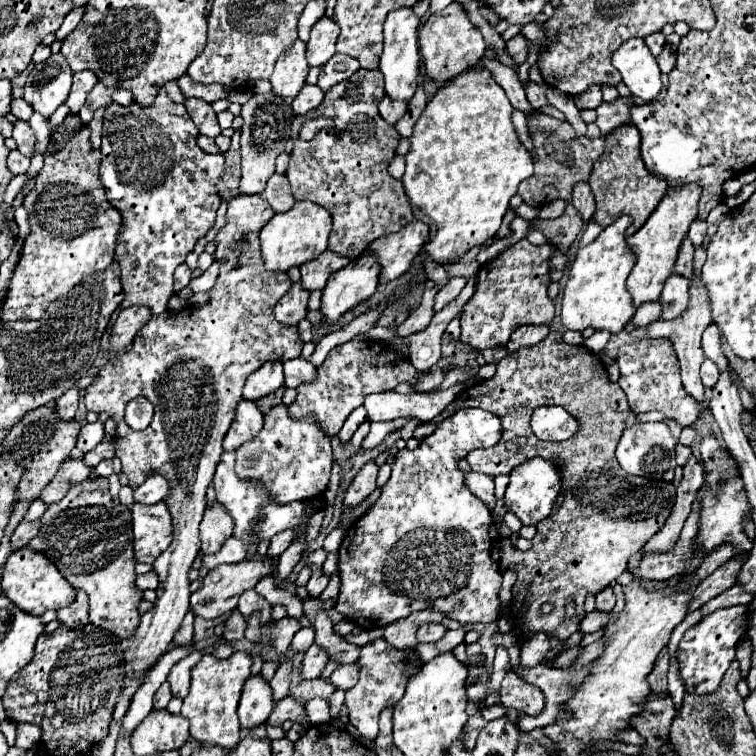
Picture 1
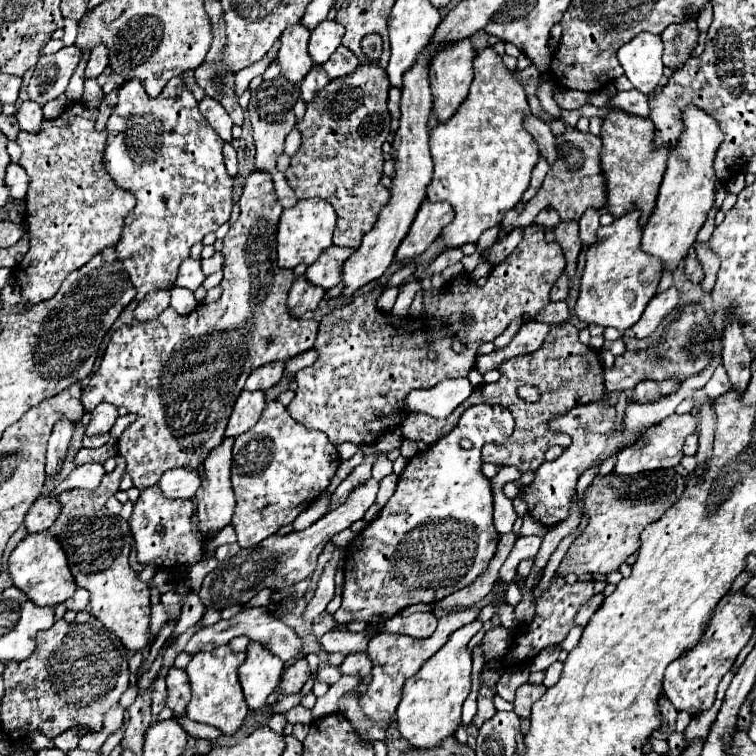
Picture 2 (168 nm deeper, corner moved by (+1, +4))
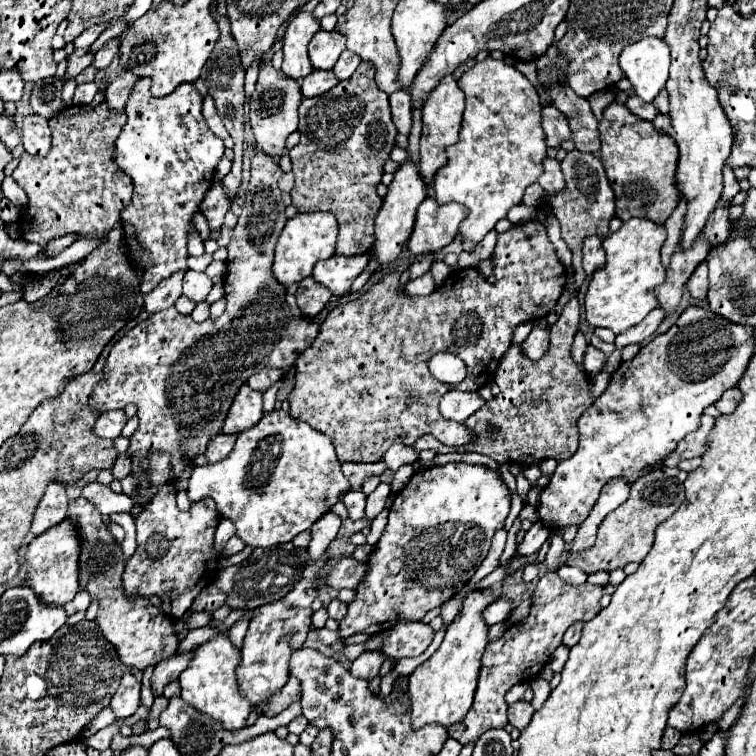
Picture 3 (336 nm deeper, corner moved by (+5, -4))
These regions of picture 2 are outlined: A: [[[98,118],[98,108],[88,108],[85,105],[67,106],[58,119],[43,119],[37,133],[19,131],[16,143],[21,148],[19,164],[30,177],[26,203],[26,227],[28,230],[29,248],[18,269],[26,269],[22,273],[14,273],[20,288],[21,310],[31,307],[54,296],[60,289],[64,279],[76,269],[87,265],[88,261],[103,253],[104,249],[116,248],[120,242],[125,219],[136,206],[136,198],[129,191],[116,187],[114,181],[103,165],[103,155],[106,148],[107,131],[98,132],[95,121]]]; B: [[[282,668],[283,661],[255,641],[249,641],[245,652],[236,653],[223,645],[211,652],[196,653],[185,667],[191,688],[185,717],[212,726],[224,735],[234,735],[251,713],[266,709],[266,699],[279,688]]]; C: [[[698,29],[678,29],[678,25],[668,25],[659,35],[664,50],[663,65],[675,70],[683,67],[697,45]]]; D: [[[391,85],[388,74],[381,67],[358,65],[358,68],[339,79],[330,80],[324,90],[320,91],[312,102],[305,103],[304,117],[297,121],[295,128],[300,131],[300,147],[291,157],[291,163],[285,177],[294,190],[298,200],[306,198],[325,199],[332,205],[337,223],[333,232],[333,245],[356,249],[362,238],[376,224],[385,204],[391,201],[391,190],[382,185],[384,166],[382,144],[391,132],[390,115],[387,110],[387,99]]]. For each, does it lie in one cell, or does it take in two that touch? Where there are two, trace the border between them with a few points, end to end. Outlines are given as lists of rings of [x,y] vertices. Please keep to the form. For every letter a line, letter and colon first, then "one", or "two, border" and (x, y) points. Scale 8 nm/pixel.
A: one
B: two, border (245, 651), (245, 658), (237, 669), (237, 677), (242, 689), (243, 699), (250, 713)
C: one
D: one

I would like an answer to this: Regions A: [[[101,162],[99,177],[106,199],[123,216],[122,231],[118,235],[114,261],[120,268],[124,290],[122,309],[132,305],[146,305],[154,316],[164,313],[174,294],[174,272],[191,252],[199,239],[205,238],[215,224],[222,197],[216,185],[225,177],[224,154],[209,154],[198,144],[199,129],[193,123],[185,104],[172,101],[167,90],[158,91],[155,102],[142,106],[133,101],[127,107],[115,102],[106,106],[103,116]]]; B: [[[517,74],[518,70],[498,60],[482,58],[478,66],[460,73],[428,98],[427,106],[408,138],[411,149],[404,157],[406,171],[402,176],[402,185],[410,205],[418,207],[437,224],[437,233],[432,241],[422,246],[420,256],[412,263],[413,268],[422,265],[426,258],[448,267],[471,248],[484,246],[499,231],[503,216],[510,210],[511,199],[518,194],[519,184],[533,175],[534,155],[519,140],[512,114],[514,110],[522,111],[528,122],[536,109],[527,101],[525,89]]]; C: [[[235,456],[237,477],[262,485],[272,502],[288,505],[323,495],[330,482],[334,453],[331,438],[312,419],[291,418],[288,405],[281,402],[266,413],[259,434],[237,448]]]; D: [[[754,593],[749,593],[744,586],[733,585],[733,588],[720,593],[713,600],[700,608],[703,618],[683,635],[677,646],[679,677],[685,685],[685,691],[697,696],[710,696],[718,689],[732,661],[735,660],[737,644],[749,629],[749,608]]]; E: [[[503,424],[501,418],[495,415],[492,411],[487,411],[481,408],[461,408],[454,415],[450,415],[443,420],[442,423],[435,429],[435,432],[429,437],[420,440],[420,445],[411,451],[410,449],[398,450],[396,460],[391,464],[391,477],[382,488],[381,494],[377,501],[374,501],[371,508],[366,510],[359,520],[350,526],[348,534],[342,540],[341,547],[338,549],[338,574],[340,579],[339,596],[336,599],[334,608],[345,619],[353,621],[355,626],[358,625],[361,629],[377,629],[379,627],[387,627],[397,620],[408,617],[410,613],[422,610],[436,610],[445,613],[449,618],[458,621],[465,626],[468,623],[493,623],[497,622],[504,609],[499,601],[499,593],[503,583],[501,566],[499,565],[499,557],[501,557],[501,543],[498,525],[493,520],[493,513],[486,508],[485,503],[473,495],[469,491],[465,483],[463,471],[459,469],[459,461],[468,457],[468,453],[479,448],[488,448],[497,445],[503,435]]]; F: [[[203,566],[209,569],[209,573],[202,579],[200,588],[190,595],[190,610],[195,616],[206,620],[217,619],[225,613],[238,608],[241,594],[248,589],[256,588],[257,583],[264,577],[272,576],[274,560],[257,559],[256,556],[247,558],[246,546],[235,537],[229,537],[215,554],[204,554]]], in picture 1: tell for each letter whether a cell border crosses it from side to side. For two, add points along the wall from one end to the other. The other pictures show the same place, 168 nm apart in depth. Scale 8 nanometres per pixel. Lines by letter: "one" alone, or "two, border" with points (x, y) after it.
A: one
B: two, border (479, 65), (484, 66), (504, 90), (513, 110)
C: one
D: two, border (747, 606), (734, 604), (732, 606), (719, 607), (704, 616)
E: one
F: two, border (246, 558), (237, 562), (219, 564), (209, 570)

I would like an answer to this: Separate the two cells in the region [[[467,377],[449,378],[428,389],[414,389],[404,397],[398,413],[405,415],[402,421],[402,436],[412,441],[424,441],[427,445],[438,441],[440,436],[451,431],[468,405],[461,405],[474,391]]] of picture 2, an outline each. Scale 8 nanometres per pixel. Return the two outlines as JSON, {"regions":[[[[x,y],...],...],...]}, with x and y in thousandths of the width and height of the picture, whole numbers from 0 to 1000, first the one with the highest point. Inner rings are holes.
{"regions":[[[[618,499],[594,500],[566,515],[548,515],[534,525],[526,546],[536,550],[561,546],[575,554],[589,554],[623,524],[627,515]]],[[[619,536],[603,538],[589,554],[575,554],[561,546],[541,546],[532,557],[532,577],[545,583],[561,583],[565,589],[579,583],[582,577],[597,570]]]]}

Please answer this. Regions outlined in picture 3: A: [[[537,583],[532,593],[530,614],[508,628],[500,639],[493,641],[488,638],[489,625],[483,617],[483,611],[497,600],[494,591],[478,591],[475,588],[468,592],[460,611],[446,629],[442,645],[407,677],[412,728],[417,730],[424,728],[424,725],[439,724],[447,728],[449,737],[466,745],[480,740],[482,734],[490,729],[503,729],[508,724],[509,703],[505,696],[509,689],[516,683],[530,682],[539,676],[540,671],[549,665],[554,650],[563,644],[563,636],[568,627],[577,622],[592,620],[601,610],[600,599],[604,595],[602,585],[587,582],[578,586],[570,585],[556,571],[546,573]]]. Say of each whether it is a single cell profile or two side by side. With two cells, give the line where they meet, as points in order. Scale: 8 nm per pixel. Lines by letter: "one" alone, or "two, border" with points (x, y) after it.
A: two, border (489, 640), (481, 657), (479, 675), (470, 708), (461, 720), (446, 727)

